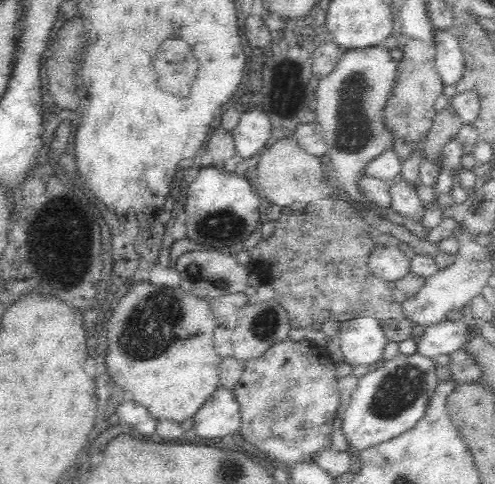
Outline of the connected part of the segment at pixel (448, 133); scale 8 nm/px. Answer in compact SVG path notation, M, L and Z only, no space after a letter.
M448 103L445 108L437 111L433 126L428 133L426 141L425 159L429 161L439 161L442 158L442 149L457 137L464 122L461 121L455 107Z

